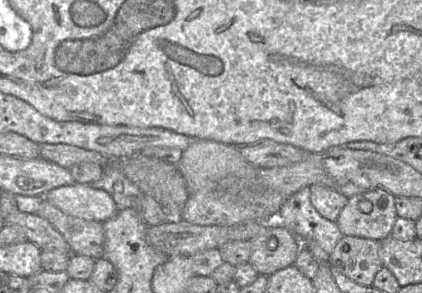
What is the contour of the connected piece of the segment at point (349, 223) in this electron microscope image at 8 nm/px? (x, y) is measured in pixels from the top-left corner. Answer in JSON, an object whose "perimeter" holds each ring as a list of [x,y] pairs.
{"perimeter":[[[373,188],[349,197],[336,223],[343,236],[382,242],[390,236],[398,216],[395,196],[382,188]]]}

